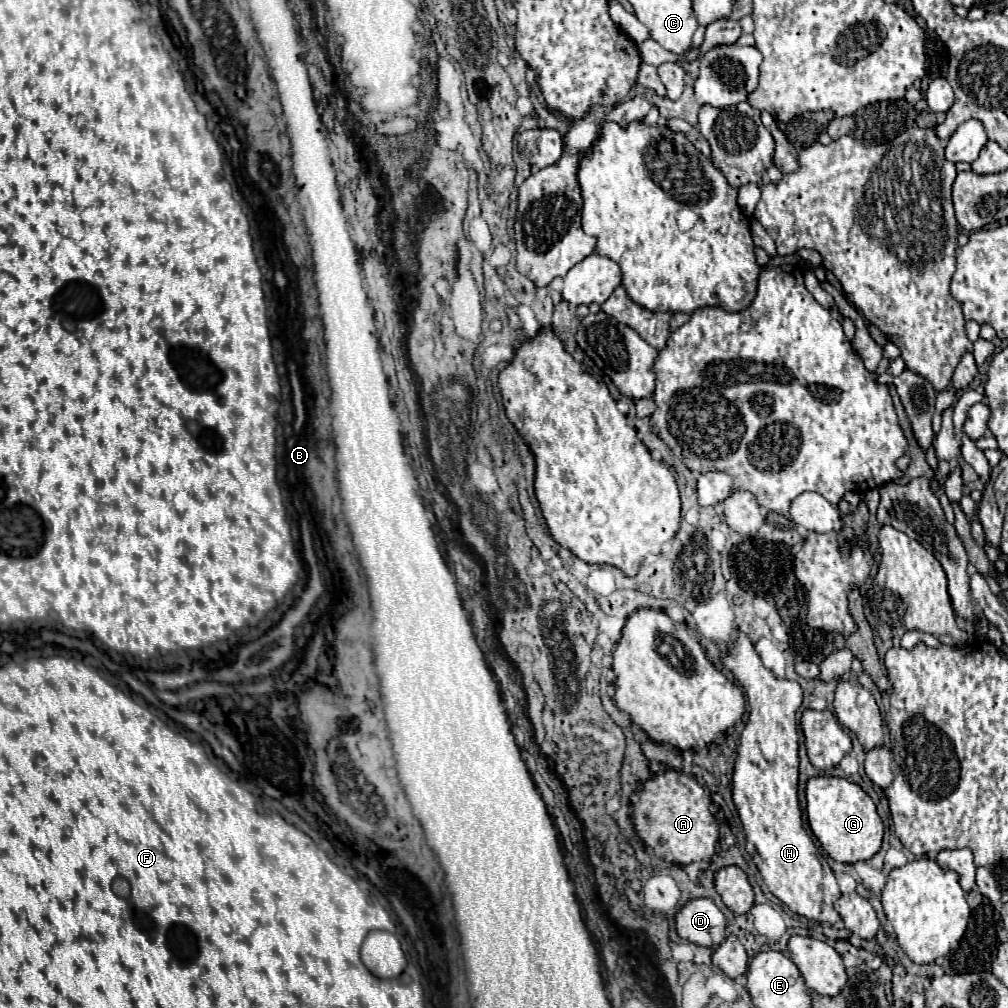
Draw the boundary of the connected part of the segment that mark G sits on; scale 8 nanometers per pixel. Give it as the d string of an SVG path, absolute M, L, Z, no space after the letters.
M828 775L810 777L806 783L806 815L814 837L820 841L822 849L838 863L866 861L876 851L880 851L884 825L876 813L876 805L860 785L848 779Z

